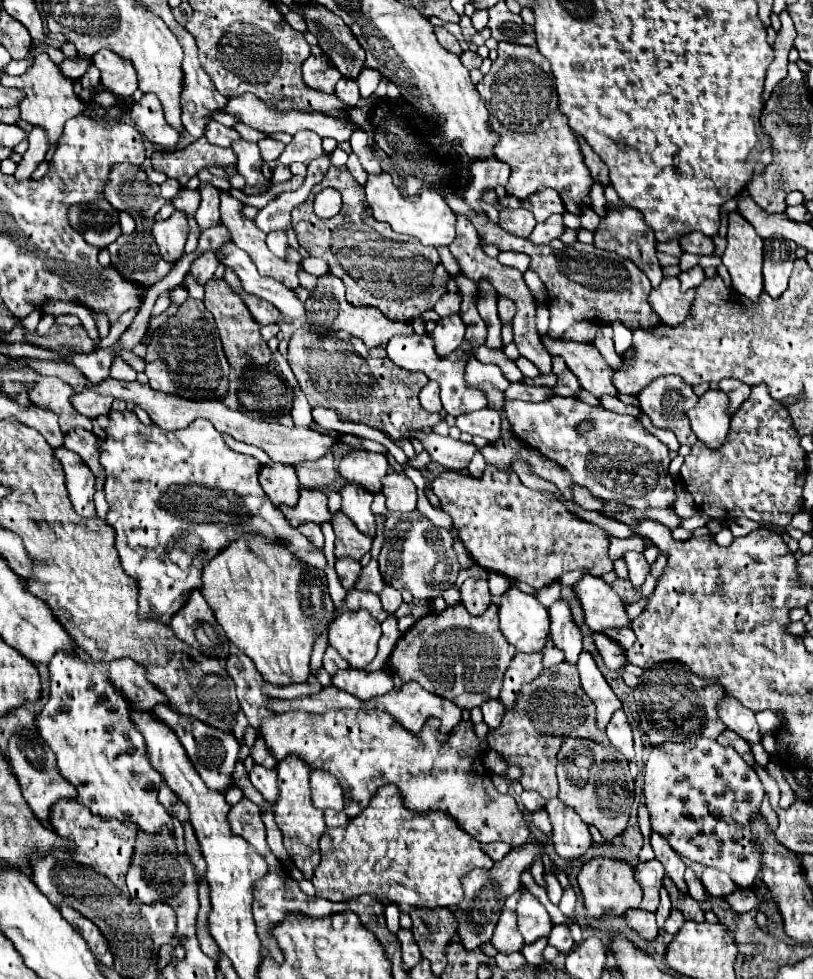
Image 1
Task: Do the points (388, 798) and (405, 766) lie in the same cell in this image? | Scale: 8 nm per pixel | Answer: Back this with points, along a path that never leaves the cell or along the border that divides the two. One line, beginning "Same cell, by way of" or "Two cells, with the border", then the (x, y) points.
Two cells, with the border (349, 820), (360, 815), (368, 807), (376, 791), (384, 785), (395, 785), (397, 792), (400, 792), (404, 807), (411, 809), (414, 813), (443, 812)

